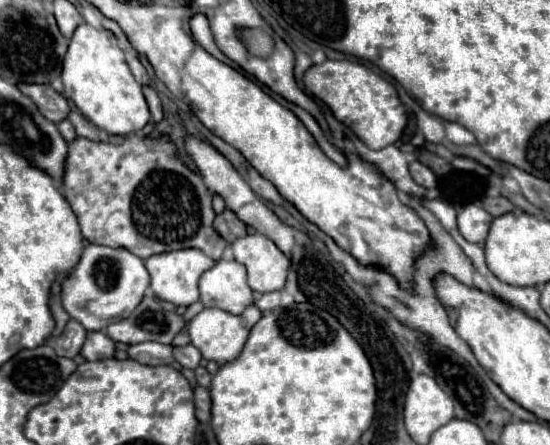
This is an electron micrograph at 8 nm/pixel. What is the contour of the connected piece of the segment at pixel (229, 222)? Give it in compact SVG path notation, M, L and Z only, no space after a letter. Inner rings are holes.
M224 211L220 217L216 217L214 227L216 227L216 231L218 231L228 243L232 243L234 239L238 239L238 237L244 235L244 225L242 225L242 223L234 217L234 213L230 213L230 211Z

